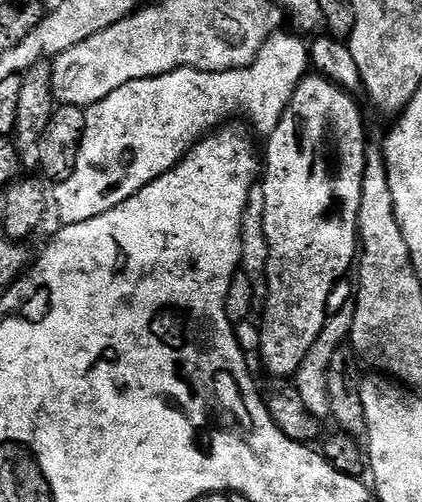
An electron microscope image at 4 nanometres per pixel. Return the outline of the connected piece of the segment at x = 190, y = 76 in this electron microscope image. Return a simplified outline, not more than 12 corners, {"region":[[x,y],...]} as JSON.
{"region":[[299,33],[233,70],[179,66],[87,107],[59,221],[118,208],[235,114],[272,134]]}

